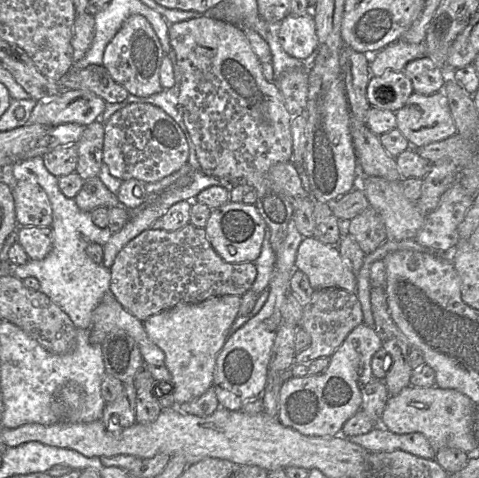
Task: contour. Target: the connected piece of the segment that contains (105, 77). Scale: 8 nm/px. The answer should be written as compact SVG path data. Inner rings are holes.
M89 65L84 69L71 69L58 83L69 90L88 90L101 97L106 103L124 101L129 92L110 76L103 65Z

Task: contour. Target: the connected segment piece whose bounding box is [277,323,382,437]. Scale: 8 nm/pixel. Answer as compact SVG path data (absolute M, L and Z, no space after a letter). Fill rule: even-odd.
M364 323L356 326L330 357L329 365L324 372L308 377L291 377L283 382L278 400L278 420L282 425L305 436L333 437L339 435L344 423L361 408L362 390L373 379L371 359L381 348L381 340L373 327Z

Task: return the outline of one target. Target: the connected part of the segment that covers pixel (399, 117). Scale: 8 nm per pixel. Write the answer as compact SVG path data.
M443 91L430 95L413 92L395 115L396 128L413 148L444 140L457 132Z

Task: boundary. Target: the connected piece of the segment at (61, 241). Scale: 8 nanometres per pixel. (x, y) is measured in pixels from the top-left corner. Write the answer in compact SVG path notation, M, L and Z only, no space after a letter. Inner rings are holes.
M40 156L15 162L7 169L7 179L11 185L20 180L37 183L45 190L52 207L52 250L43 260L29 259L25 264L14 265L12 275L20 280L36 278L39 290L67 314L76 329L90 329L94 309L110 292L111 272L103 264L95 263L87 255L86 248L91 243L104 245L107 228L97 227L89 212L82 211L74 198L67 198L61 192L58 178L47 170Z

